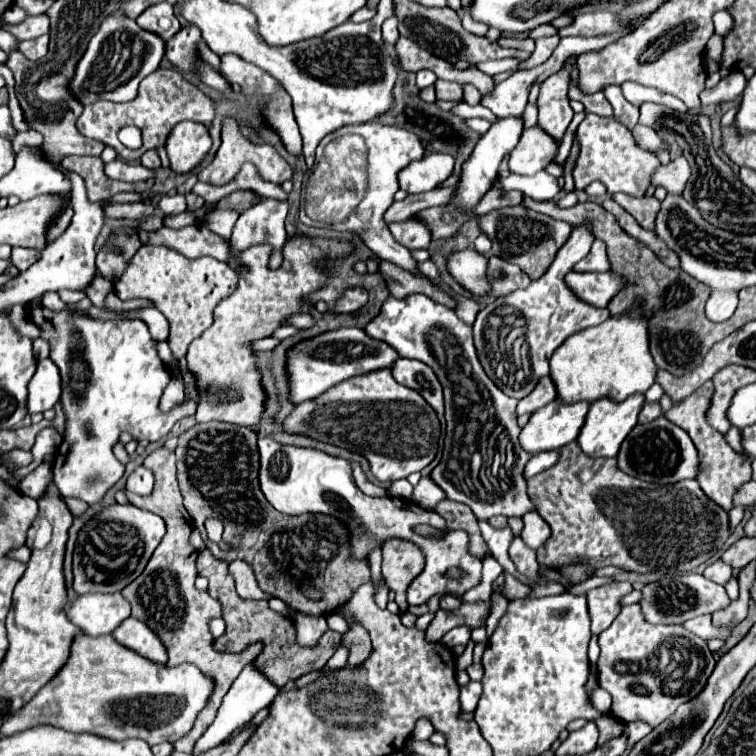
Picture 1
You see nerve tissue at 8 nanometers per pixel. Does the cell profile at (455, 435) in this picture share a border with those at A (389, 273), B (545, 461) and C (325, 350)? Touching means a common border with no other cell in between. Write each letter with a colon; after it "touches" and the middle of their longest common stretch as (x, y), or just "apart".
A: touches (423, 294)
B: touches (524, 468)
C: touches (382, 341)

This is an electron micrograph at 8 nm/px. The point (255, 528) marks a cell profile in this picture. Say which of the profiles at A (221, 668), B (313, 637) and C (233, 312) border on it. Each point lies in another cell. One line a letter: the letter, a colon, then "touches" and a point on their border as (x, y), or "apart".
A: touches (180, 490)
B: touches (311, 616)
C: touches (224, 422)

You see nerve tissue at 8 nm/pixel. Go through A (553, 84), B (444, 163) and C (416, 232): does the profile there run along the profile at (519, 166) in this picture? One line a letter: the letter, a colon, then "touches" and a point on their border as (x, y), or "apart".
A: touches (548, 134)
B: apart
C: apart

